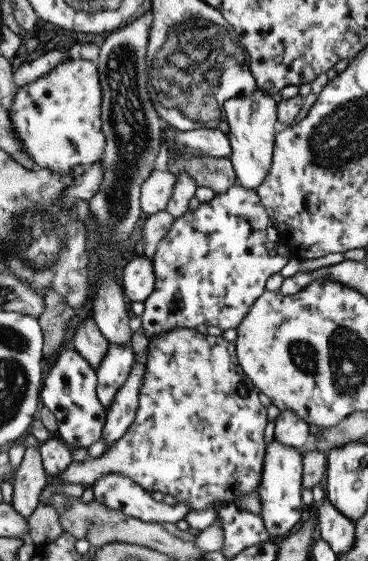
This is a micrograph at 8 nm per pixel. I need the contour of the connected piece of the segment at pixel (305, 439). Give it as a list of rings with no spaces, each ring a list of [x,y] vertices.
[[[287,409],[279,413],[274,428],[274,439],[277,439],[279,443],[293,449],[303,449],[309,443],[310,434],[309,424],[299,419],[295,411]]]

